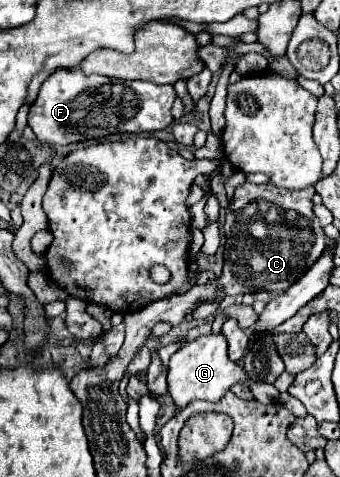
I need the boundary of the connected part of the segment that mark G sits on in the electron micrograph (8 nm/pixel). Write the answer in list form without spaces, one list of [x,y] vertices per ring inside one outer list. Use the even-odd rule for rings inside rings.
[[[222,332],[206,334],[206,336],[200,336],[196,340],[184,344],[168,362],[168,392],[172,394],[178,408],[184,408],[192,400],[216,402],[238,382],[246,384],[252,390],[254,398],[260,402],[272,402],[280,394],[272,384],[266,384],[266,382],[258,384],[256,380],[248,378],[244,368],[228,358],[226,338]]]

